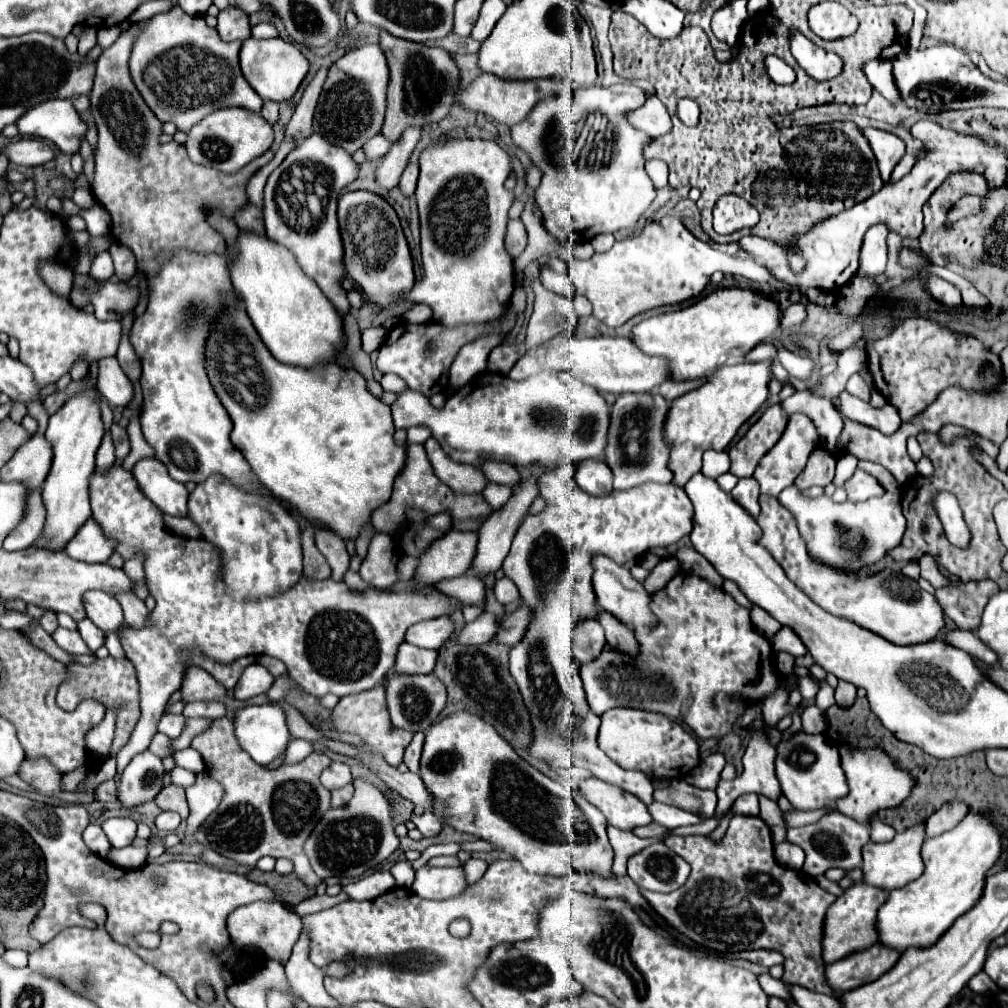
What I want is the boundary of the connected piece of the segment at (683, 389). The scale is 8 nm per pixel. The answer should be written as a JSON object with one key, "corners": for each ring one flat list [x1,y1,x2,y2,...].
{"corners":[[668,379,668,381,664,381,664,383,658,387,658,393,660,393,664,399,674,401,676,397,680,397,680,395,684,395,684,393,688,393,688,391,692,391,692,389,696,389,696,387,700,387,700,385,702,385,700,379,692,379,692,381]]}

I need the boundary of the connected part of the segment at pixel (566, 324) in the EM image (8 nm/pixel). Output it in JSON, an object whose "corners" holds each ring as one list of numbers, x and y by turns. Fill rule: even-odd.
{"corners":[[538,277,532,279,532,289,536,293,536,301,528,323,526,347,538,347,560,333,570,333,576,329,578,317,570,299,544,289]]}

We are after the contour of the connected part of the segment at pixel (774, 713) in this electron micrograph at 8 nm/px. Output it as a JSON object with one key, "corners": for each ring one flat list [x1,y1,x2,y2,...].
{"corners":[[780,689,778,693,774,693,772,697,764,699,762,703,762,713,764,713,764,721,770,729,776,727,776,723,784,717,790,715,794,711,794,707,788,707,788,693,784,689]]}

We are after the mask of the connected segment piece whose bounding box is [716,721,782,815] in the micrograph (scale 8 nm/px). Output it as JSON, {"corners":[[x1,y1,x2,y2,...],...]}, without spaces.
{"corners":[[756,721,756,723,750,727,750,731,754,733,754,737,752,737,752,741,748,743,746,753,744,753,744,757,742,757,744,771,742,771,736,779,732,779,732,781,724,781,724,779,722,779,722,781,718,783,718,787,716,787,716,793,718,793,718,809,716,809,716,813,718,813,718,815,724,813,724,811,728,811,728,809,732,807,732,803,734,803,740,795,744,795,744,793,764,795,764,797,768,797,768,799,772,799,772,801,778,801,778,799,780,799,782,789,780,789,780,783,778,783,778,779,776,779,776,771,774,771,776,749,774,749,772,745,768,745,766,735,762,733,762,727,764,727,764,721]]}

